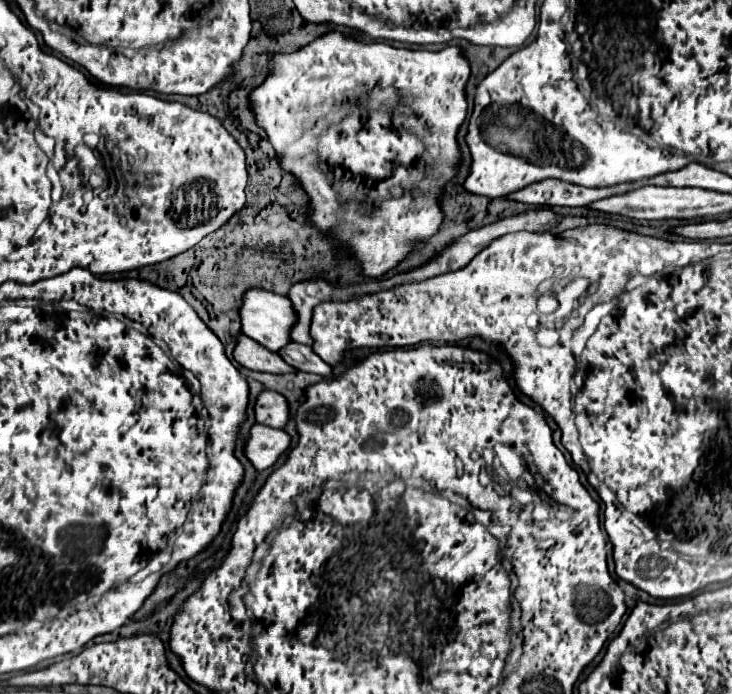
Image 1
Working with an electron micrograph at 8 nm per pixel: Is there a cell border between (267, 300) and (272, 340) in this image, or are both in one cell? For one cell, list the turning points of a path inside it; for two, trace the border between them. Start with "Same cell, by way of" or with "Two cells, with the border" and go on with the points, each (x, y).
Same cell, by way of (263, 321)

